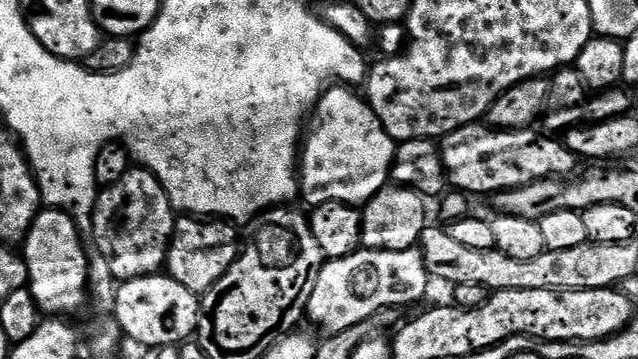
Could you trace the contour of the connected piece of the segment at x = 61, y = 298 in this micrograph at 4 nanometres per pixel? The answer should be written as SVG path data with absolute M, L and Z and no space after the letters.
M43 208L38 211L24 239L30 295L46 316L70 316L88 302L88 250L82 247L78 226L65 210Z

